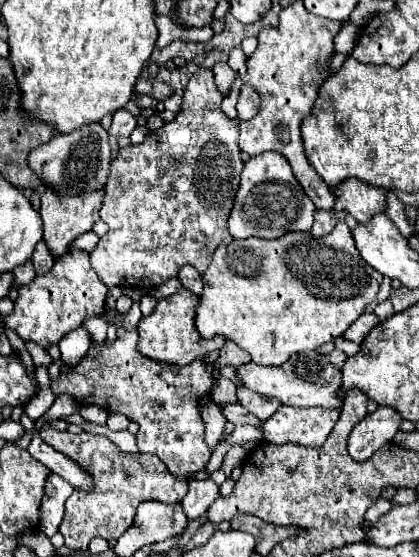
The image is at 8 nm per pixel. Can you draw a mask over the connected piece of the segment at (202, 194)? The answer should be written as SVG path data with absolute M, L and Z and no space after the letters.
M198 68L184 88L184 102L172 122L150 132L138 146L122 148L112 160L106 184L106 196L100 208L100 218L108 224L108 232L90 252L90 262L98 278L106 286L128 286L152 290L170 278L176 278L180 268L190 264L204 274L218 246L232 242L226 222L240 188L244 162L238 146L238 120L226 118L220 108L222 94L214 84L210 68Z

